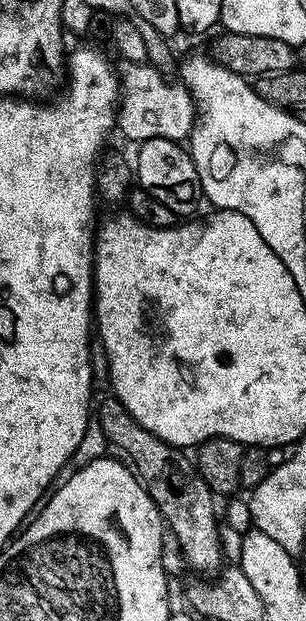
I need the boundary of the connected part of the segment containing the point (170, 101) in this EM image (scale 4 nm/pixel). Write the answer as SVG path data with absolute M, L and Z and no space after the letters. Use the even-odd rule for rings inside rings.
M121 60L116 65L119 81L119 103L117 105L116 131L121 131L132 142L151 138L171 138L184 141L193 130L198 117L197 106L193 103L193 93L180 82L172 84L164 80L162 69L154 68L146 62Z

